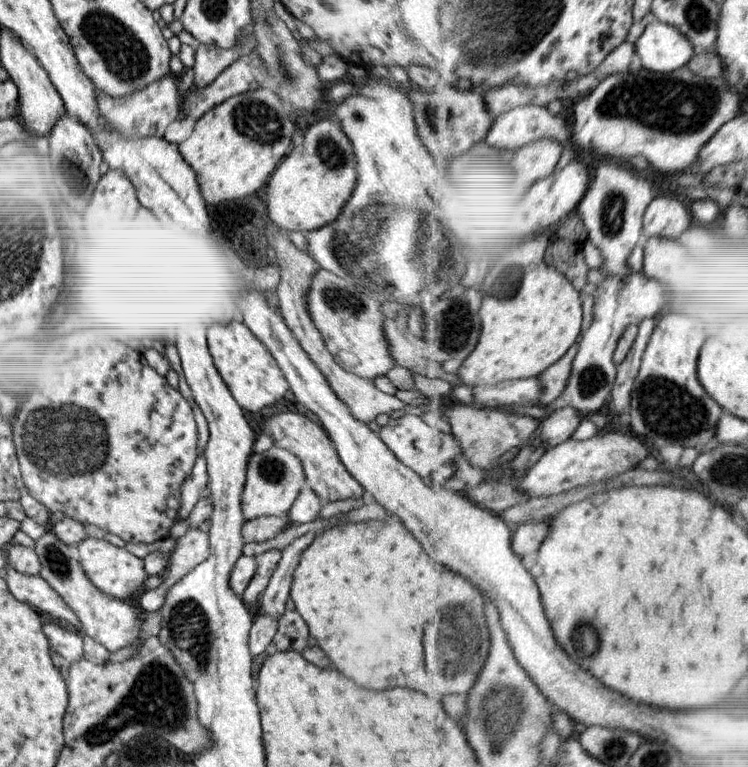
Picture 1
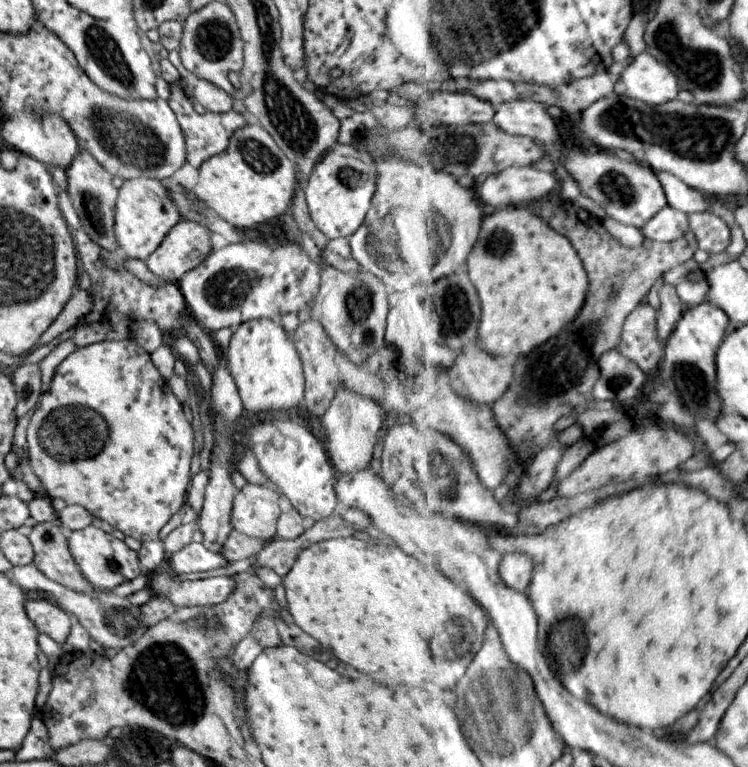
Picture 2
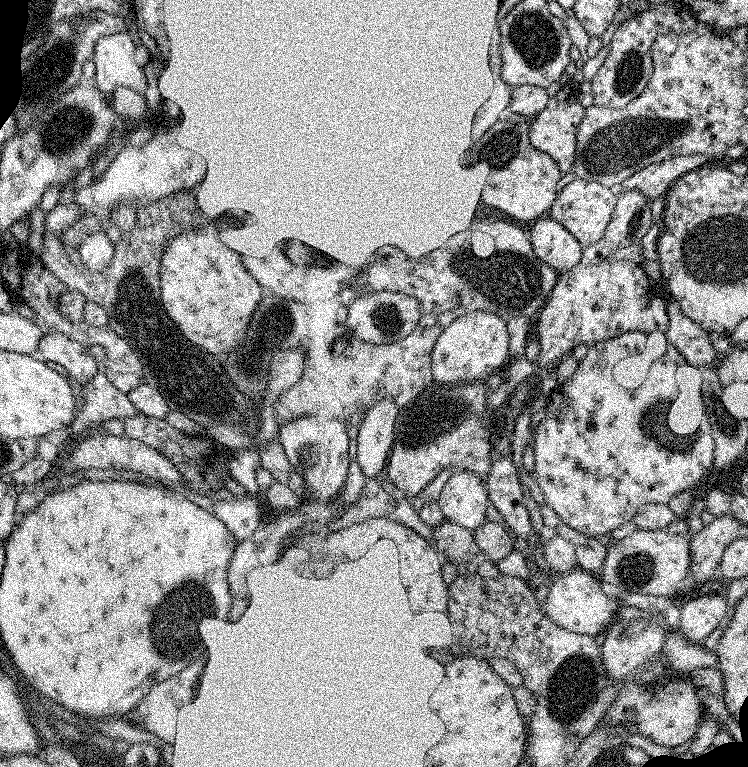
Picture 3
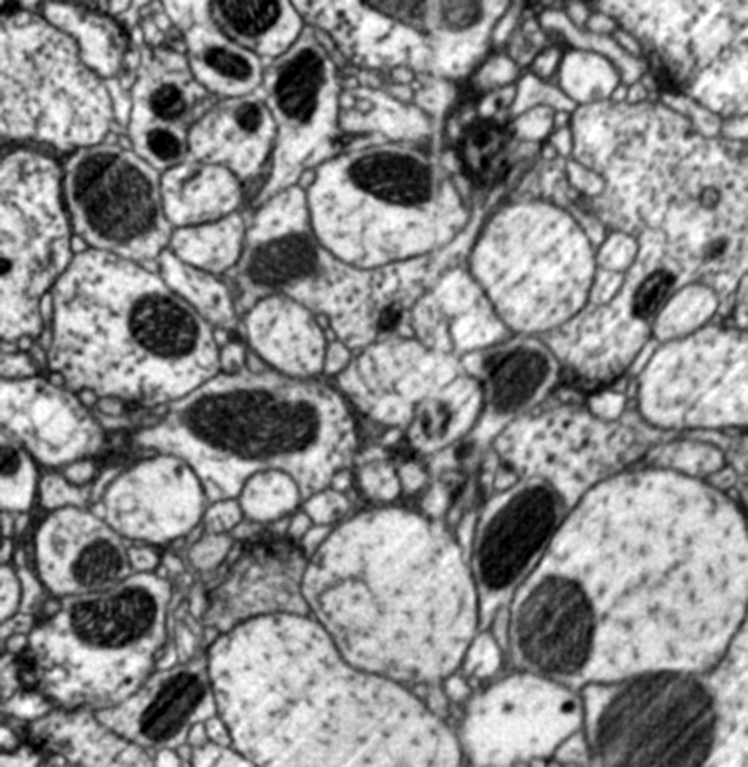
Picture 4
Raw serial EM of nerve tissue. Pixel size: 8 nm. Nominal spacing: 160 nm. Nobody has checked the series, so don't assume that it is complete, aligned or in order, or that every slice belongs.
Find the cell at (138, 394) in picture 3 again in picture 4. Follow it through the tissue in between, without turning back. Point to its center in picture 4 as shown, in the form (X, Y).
(607, 404)

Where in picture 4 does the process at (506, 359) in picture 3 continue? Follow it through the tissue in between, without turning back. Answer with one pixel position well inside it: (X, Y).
(284, 333)

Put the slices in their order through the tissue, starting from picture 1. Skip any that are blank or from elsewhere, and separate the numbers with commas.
1, 2, 3, 4

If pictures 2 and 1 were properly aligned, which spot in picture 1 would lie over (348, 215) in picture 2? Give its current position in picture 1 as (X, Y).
(328, 213)

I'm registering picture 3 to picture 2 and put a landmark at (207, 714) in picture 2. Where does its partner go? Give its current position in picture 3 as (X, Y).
(551, 740)

